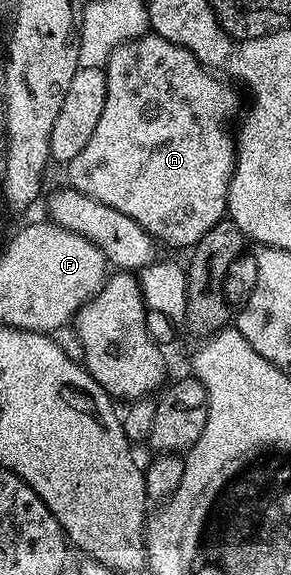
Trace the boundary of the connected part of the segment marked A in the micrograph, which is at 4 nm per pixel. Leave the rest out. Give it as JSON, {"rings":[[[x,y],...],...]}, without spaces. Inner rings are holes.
{"rings":[[[153,31],[147,32],[144,37],[136,38],[135,41],[129,41],[116,47],[116,51],[112,51],[104,68],[108,79],[108,99],[104,99],[104,111],[100,114],[100,120],[96,122],[96,131],[92,131],[88,144],[80,150],[80,155],[76,155],[76,159],[68,162],[69,184],[100,203],[108,203],[108,207],[116,207],[116,211],[128,215],[128,219],[136,219],[136,223],[140,223],[140,227],[144,227],[144,231],[148,231],[148,235],[154,238],[155,242],[161,243],[163,246],[165,246],[164,244],[171,245],[174,249],[189,250],[197,241],[204,239],[204,235],[208,235],[208,231],[212,231],[212,227],[219,225],[227,216],[228,191],[236,164],[236,137],[232,129],[230,133],[226,124],[234,116],[236,116],[235,118],[239,116],[238,97],[225,85],[227,82],[221,76],[215,75],[205,65],[201,65],[187,49],[159,37]]]}

